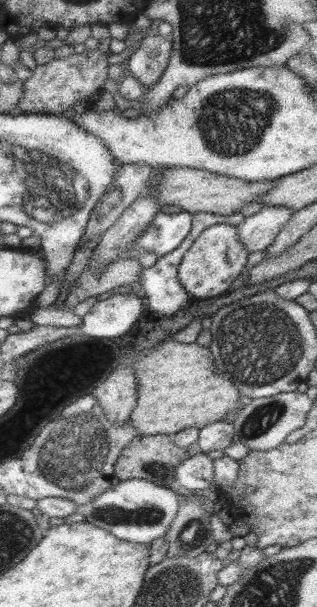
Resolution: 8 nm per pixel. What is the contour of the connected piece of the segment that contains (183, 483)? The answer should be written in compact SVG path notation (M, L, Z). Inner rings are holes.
M198 453L175 468L176 487L206 489L214 481L213 460L207 454Z

